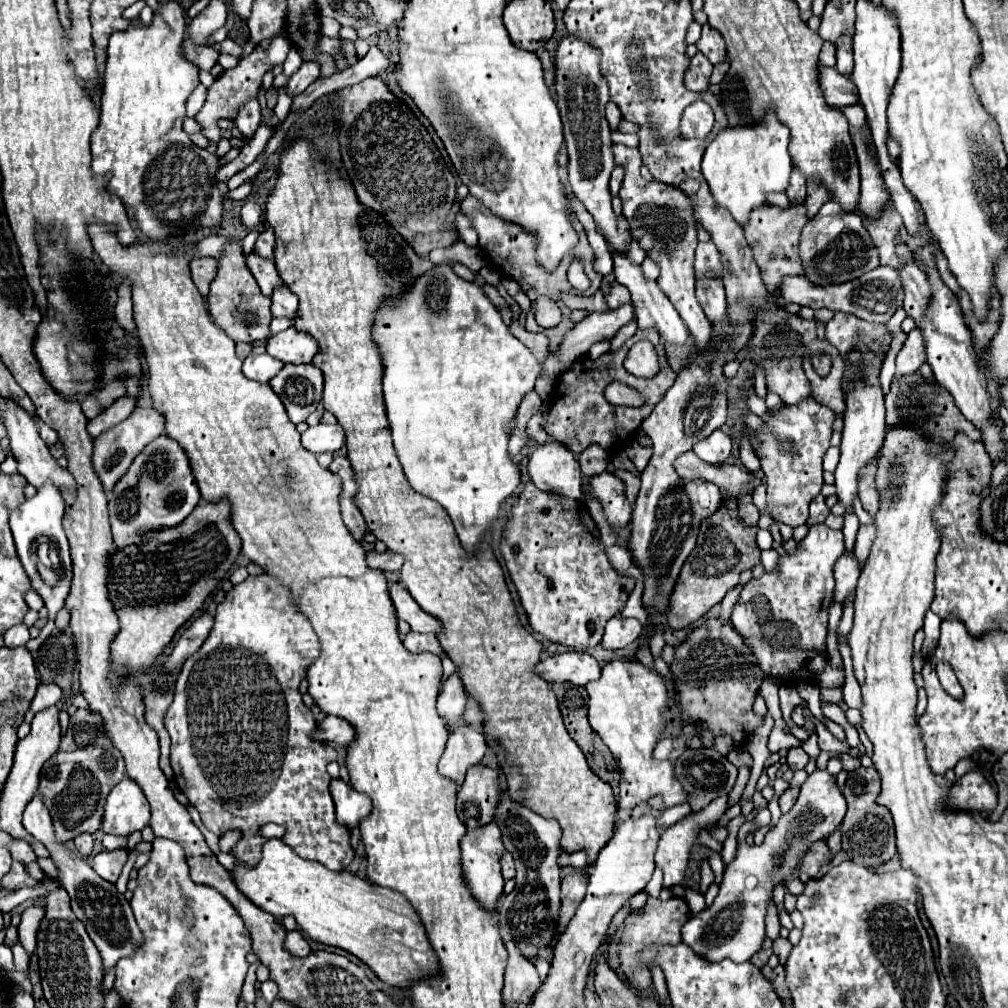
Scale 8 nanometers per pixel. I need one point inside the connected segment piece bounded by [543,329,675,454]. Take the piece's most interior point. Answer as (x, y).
(579, 415)

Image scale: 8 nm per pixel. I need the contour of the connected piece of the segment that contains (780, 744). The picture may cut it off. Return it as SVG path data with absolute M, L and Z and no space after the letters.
M783 718L775 720L775 726L773 726L773 730L771 730L769 744L767 744L767 748L769 748L771 752L777 752L777 750L781 750L781 748L793 748L793 746L802 744L801 740L795 738L793 734L787 734L783 728L785 728Z

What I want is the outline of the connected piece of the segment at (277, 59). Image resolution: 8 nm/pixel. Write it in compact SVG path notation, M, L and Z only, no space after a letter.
M275 36L271 38L271 44L269 48L261 48L257 46L249 56L245 56L235 68L231 70L225 70L221 74L221 78L217 78L213 82L213 86L207 90L207 100L205 100L205 106L201 108L201 112L195 116L195 120L201 124L203 128L203 134L213 140L213 142L219 142L221 138L221 132L219 132L219 126L217 126L217 120L219 118L235 118L235 106L239 106L239 102L243 102L243 98L249 98L249 96L255 96L259 86L261 86L261 80L263 80L263 74L277 66L277 64L283 64L287 54L291 50L291 44L283 38L283 36Z

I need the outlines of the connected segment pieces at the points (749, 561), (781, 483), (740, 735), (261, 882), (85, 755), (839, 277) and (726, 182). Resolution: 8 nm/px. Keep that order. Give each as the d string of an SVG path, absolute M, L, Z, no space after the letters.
M691 450L681 454L675 460L675 470L683 480L705 480L715 486L719 486L719 492L723 494L721 506L701 522L699 534L697 534L697 546L687 558L687 562L681 568L681 574L677 578L673 598L671 598L671 610L667 612L667 624L673 630L687 628L695 624L711 606L719 604L729 588L733 588L739 582L741 572L751 570L761 562L761 548L757 546L755 538L759 532L759 510L753 504L753 492L745 492L743 488L749 486L749 482L755 480L755 474L733 464L705 464L701 462Z
M815 400L801 402L799 406L785 406L777 414L767 412L765 422L771 430L757 432L759 438L763 438L763 454L757 456L767 478L767 504L777 522L785 522L793 528L807 522L809 502L823 486L821 460L829 448L833 418L833 410L817 404Z
M713 618L697 626L675 650L671 672L675 674L677 700L683 708L683 724L707 722L715 734L715 750L719 750L719 754L725 756L729 750L741 746L751 730L763 721L763 717L751 710L763 672L755 666L753 652L743 646L743 640L735 634L731 622Z
M269 838L263 844L261 860L255 866L235 860L235 868L229 874L235 886L253 904L273 916L293 916L305 936L309 934L309 938L315 942L351 952L371 966L375 974L389 986L407 988L411 982L415 982L415 978L423 978L423 974L431 974L431 970L435 970L435 958L431 958L431 946L427 946L427 936L423 934L423 926L419 926L419 918L415 918L415 910L411 910L407 900L393 890L371 886L367 880L361 880L351 872L333 872L319 862L303 860L279 838Z
M77 710L71 716L71 722L69 722L67 730L77 730L77 734L75 732L65 732L59 750L43 764L41 782L39 782L41 800L47 806L47 810L51 812L55 832L59 834L59 842L69 842L81 832L91 832L93 834L99 828L101 816L103 816L105 798L107 798L111 786L115 782L119 782L119 778L123 778L123 774L125 774L125 762L123 762L121 752L113 746L111 738L107 738L107 734L103 732L103 718L101 718L101 714L97 714L97 712L91 714L89 710Z
M835 202L821 206L817 216L801 230L799 256L803 264L803 276L815 286L837 286L859 278L861 274L879 266L877 250L863 226L863 218L857 214L843 214Z
M767 114L763 126L723 128L707 146L701 172L711 188L711 196L719 208L725 208L741 226L749 222L749 214L767 202L767 194L785 192L791 176L791 158L787 152L789 130Z

